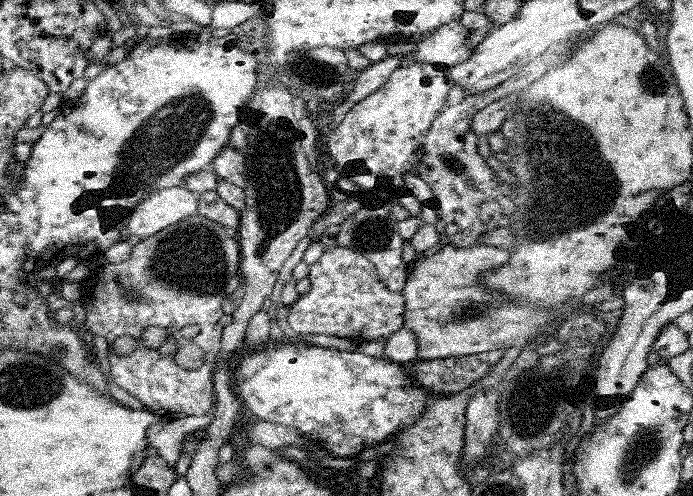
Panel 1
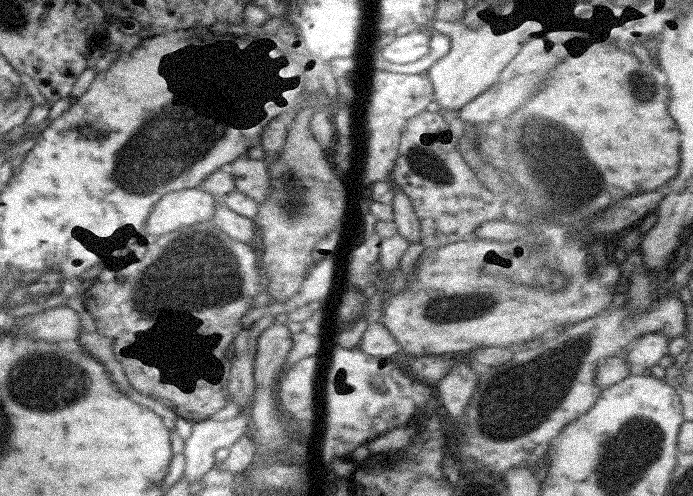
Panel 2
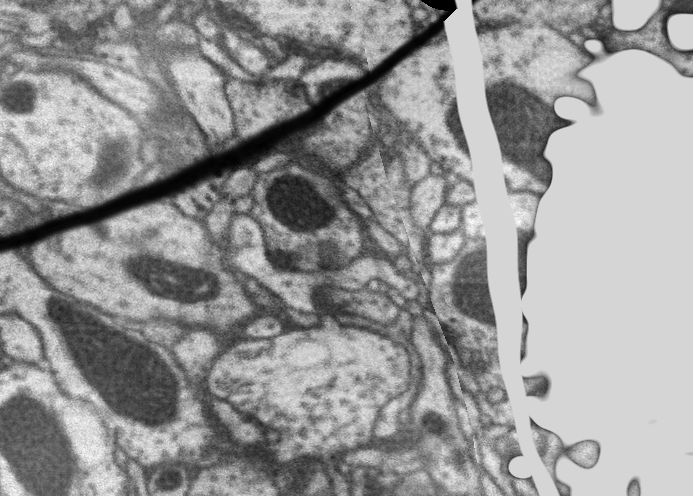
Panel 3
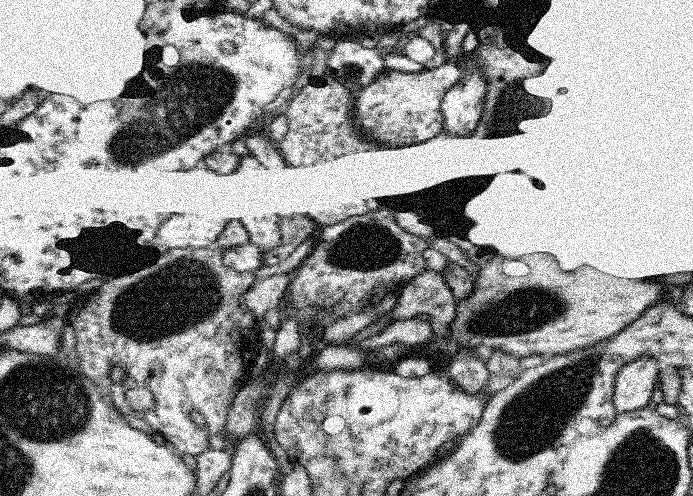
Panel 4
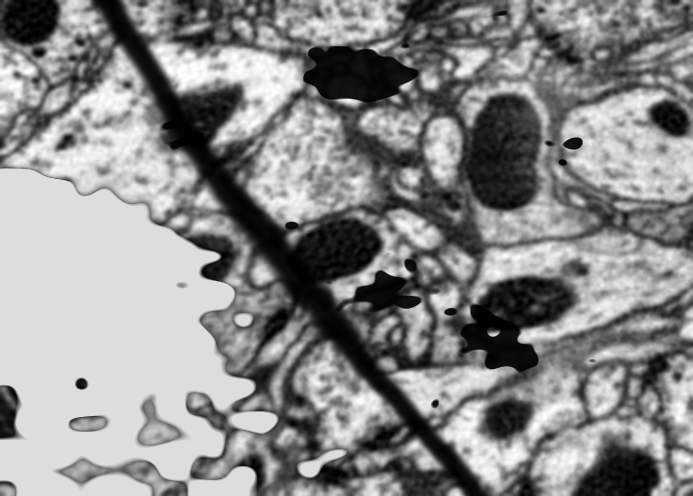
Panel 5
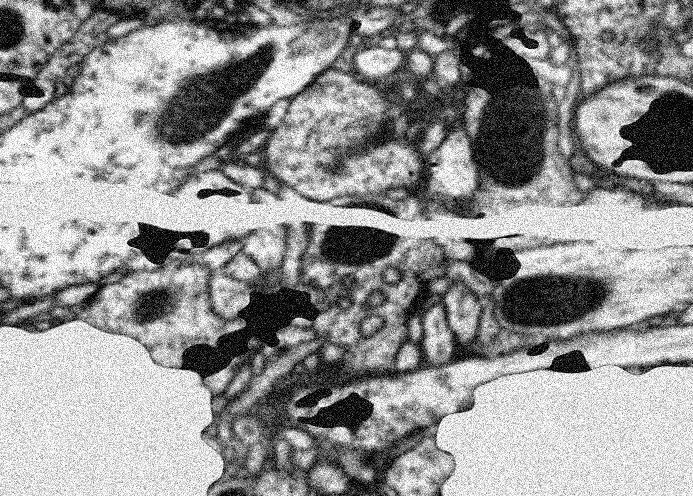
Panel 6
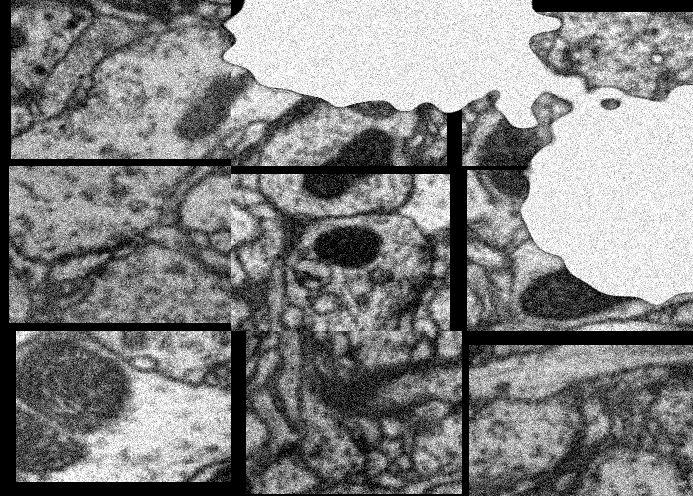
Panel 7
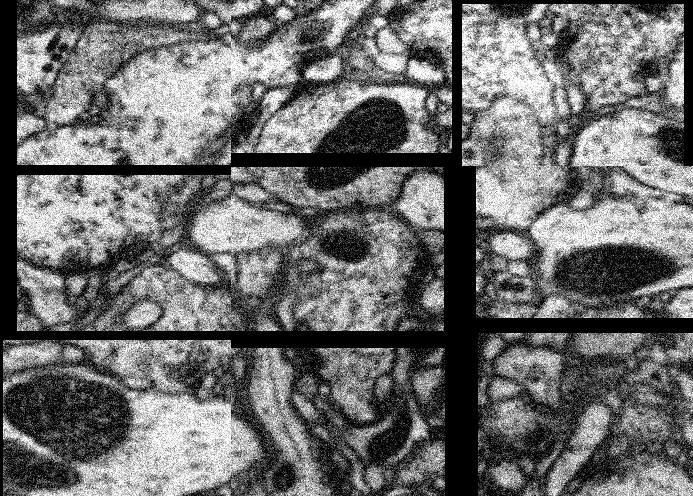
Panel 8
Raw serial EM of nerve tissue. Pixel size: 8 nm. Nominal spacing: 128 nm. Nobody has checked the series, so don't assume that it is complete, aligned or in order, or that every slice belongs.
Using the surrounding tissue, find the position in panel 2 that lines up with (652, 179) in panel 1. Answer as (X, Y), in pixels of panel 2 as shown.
(638, 178)

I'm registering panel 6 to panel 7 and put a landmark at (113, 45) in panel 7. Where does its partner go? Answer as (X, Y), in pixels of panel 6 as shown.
(102, 41)

